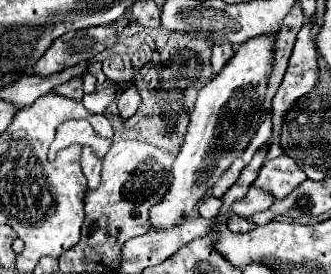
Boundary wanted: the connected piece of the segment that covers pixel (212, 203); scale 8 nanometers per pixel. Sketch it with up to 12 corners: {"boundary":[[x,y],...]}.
{"boundary":[[206,197],[200,203],[200,215],[214,219],[220,209],[220,199]]}

